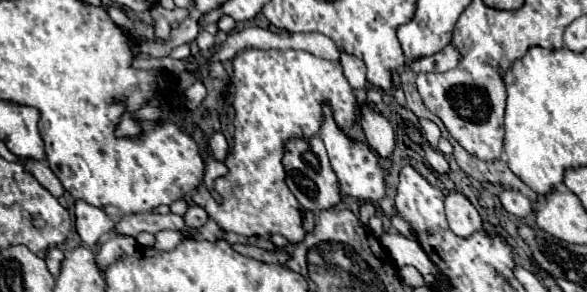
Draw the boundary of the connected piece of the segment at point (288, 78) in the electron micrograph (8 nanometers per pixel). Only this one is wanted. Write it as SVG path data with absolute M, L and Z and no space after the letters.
M246 49L236 55L234 59L234 109L236 109L236 135L234 135L234 151L226 159L226 167L230 173L224 179L216 181L216 189L222 195L222 205L218 205L212 195L206 191L206 187L200 187L200 191L194 197L194 203L204 207L208 215L224 229L232 231L236 235L260 235L264 239L270 239L273 234L281 234L290 243L300 243L306 235L302 229L302 207L298 199L292 195L292 191L284 183L284 167L282 167L282 143L292 137L312 137L318 135L320 127L320 105L322 101L328 101L334 109L334 119L338 127L348 127L356 119L356 97L352 93L352 87L348 85L346 77L342 75L342 67L338 61L326 61L320 57L314 57L308 51L278 51L278 49Z

